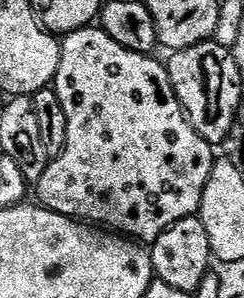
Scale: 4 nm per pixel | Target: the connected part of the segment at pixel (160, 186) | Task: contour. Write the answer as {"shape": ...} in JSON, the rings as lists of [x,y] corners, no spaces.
{"shape":[[[89,25],[63,36],[54,90],[58,101],[62,101],[62,113],[66,113],[66,145],[62,149],[62,153],[49,162],[46,173],[42,173],[39,183],[35,184],[35,194],[36,191],[40,194],[39,206],[58,213],[62,217],[79,219],[82,223],[107,229],[109,232],[127,237],[141,245],[151,245],[158,237],[162,237],[162,233],[166,233],[166,229],[170,229],[170,225],[183,219],[193,218],[199,212],[202,189],[206,189],[206,181],[210,181],[214,147],[193,129],[192,122],[185,115],[182,105],[174,93],[174,85],[170,85],[167,66],[161,60],[159,63],[152,55],[122,49],[122,45],[118,45],[118,41],[114,41],[114,37],[107,35],[99,25]]]}

